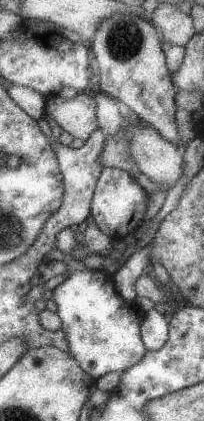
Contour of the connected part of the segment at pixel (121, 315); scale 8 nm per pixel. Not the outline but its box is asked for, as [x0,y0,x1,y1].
[53,271,147,380]

